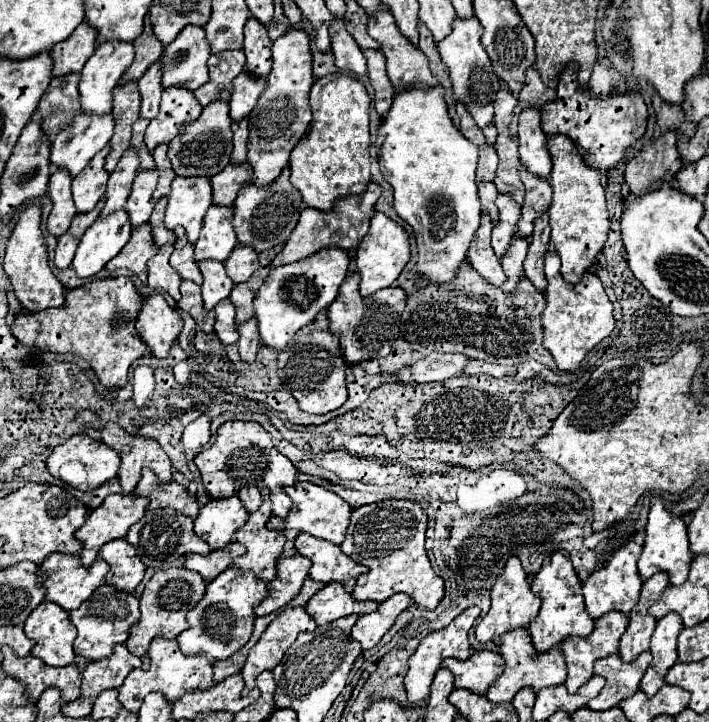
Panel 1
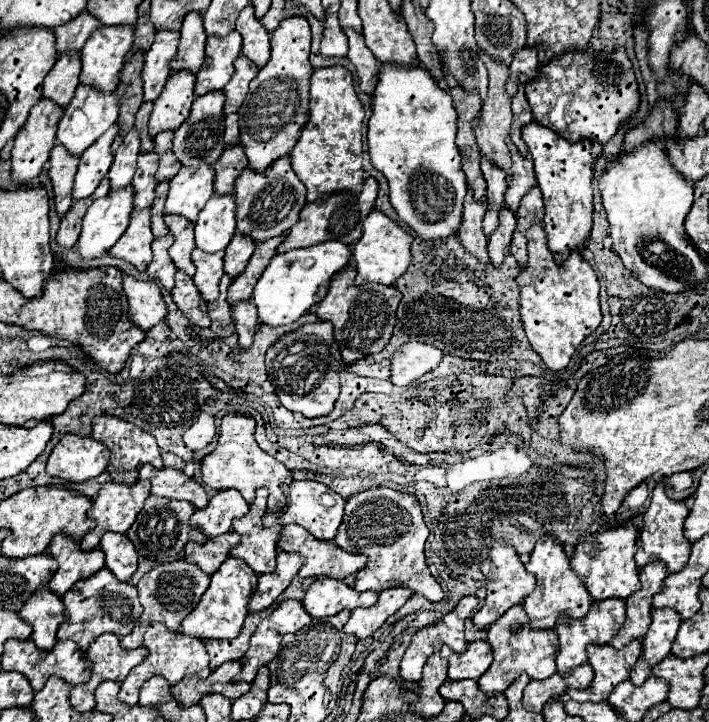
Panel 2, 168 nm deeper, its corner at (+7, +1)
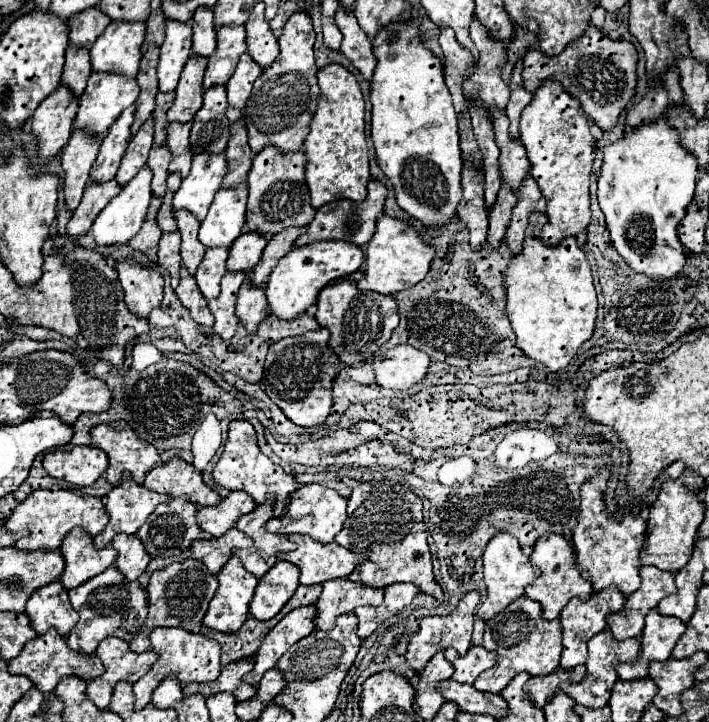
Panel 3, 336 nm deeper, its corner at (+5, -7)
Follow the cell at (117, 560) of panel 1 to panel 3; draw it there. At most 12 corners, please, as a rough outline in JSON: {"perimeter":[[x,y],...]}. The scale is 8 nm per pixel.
{"perimeter":[[118,534],[116,566],[128,580],[136,580],[150,556],[134,534]]}

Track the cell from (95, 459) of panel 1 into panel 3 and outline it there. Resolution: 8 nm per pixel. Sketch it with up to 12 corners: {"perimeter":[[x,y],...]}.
{"perimeter":[[100,448],[48,452],[42,466],[52,478],[82,488],[106,472]]}

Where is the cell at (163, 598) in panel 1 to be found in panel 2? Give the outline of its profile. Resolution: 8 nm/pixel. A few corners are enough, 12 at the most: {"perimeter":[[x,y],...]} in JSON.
{"perimeter":[[186,560],[160,564],[138,582],[144,612],[120,640],[142,646],[152,622],[176,632],[210,584]]}

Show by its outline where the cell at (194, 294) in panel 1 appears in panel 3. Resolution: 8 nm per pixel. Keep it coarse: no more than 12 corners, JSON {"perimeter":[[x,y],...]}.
{"perimeter":[[180,270],[176,288],[180,302],[202,326],[212,326],[208,310],[194,276]]}

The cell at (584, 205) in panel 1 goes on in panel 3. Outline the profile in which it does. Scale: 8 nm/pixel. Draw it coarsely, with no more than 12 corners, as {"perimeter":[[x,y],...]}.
{"perimeter":[[556,80],[520,116],[520,140],[556,246],[590,224],[594,140]]}

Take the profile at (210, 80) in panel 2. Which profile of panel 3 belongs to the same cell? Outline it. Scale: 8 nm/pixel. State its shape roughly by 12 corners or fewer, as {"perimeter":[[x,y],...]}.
{"perimeter":[[244,26],[218,28],[204,90],[226,84],[246,52]]}

